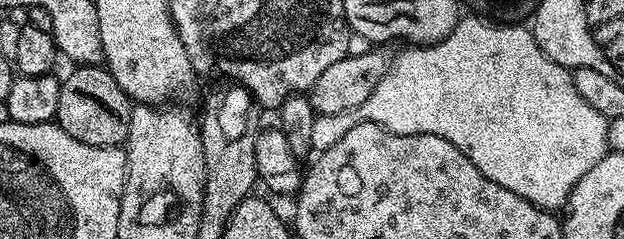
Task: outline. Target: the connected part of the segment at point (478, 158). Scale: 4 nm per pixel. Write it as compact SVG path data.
M457 24L454 32L450 32L450 36L446 36L444 41L437 42L435 46L404 48L404 51L393 62L390 62L390 68L385 69L384 74L381 75L367 100L357 107L356 110L347 110L341 114L321 114L317 116L314 120L314 136L312 137L313 151L319 152L330 148L335 142L342 140L344 133L358 122L376 122L395 134L437 134L446 140L450 140L450 144L458 147L471 160L474 168L478 168L482 172L482 176L494 180L494 184L502 184L502 188L510 188L510 192L514 192L518 196L530 200L534 205L541 206L543 210L559 211L559 206L561 209L565 205L578 180L582 176L586 176L586 172L590 172L590 168L594 168L594 164L598 164L598 160L604 158L608 122L603 114L599 114L594 108L590 108L590 104L586 104L582 100L582 96L578 96L578 92L572 84L571 73L565 67L558 65L554 60L550 60L550 56L546 56L546 52L542 52L542 48L536 43L536 37L534 37L527 25L464 25Z

